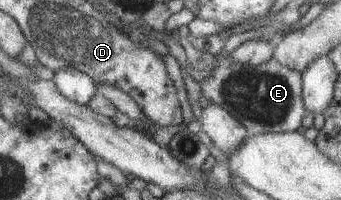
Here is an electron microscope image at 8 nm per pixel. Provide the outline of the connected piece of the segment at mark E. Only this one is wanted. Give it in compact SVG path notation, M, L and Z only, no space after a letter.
M228 51L216 56L214 70L201 80L201 108L214 103L226 108L252 135L285 133L298 130L304 120L307 106L303 97L303 73L282 64L278 59L256 65L240 64Z

